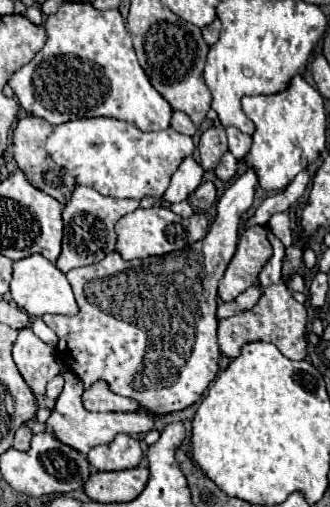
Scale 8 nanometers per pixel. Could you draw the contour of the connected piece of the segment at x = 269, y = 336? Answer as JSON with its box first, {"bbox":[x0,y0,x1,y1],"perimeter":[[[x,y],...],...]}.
{"bbox":[219,234,309,360],"perimeter":[[[269,234],[269,242],[273,246],[273,256],[259,274],[259,286],[263,290],[261,300],[251,310],[219,320],[219,348],[227,358],[237,358],[241,354],[241,348],[249,342],[271,342],[291,360],[303,360],[307,356],[305,330],[309,324],[309,312],[303,304],[293,300],[291,290],[281,282],[281,262],[285,256],[285,246],[273,234]]]}

